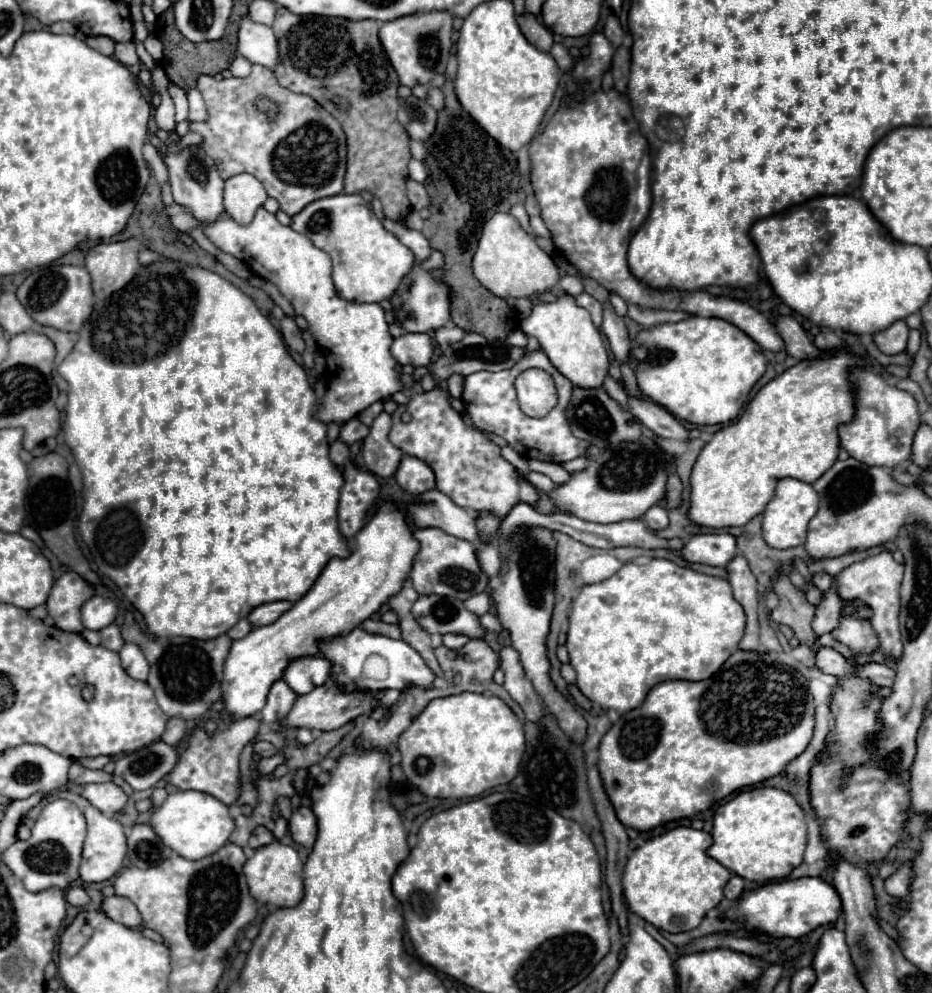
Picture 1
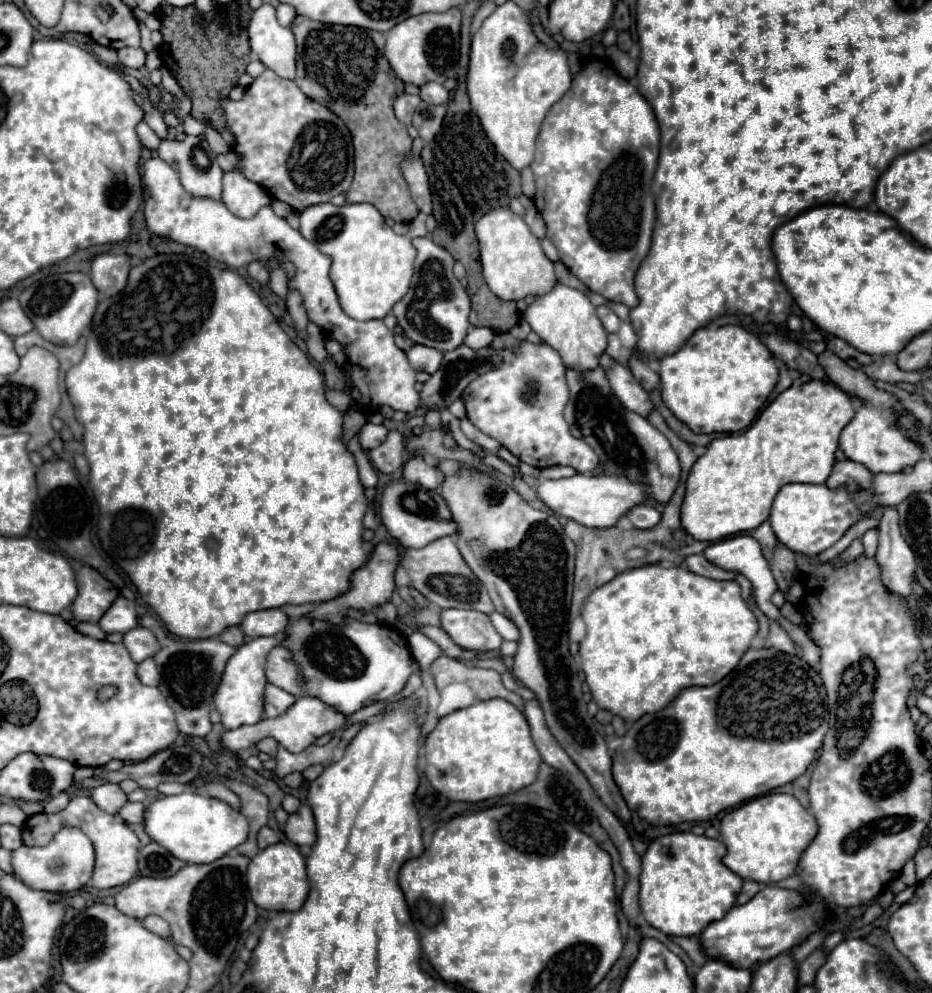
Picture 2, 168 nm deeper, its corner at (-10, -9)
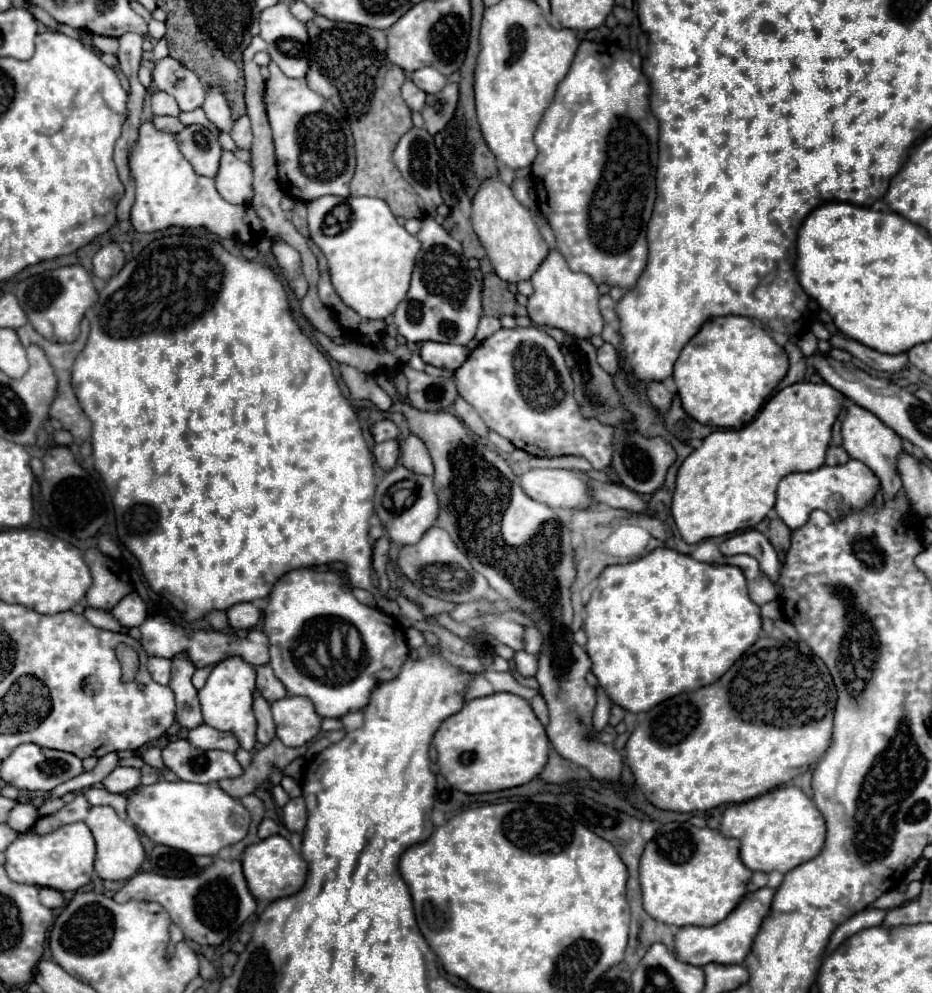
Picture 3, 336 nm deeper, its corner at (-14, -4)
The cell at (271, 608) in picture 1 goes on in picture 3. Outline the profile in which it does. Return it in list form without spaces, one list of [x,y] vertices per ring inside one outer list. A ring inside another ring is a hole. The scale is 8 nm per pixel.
[[[238,603],[236,607],[230,607],[226,611],[226,615],[228,615],[228,621],[230,621],[232,629],[250,631],[262,621],[264,611],[258,609],[256,605],[252,605],[252,603]]]

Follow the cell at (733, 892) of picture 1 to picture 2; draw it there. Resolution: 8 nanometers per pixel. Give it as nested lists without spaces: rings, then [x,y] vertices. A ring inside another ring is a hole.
[[[746,880],[744,886],[742,886],[742,890],[740,890],[740,894],[738,894],[738,904],[746,904],[752,896],[756,896],[756,892],[760,892],[760,888],[762,888],[762,884]]]

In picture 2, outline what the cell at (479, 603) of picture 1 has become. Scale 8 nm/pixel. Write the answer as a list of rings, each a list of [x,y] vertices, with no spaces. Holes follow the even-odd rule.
[[[494,612],[490,616],[494,628],[498,630],[498,634],[504,638],[504,640],[512,640],[512,642],[518,642],[520,640],[520,630],[516,628],[516,624],[512,624],[512,620],[508,620],[504,614],[498,614]]]

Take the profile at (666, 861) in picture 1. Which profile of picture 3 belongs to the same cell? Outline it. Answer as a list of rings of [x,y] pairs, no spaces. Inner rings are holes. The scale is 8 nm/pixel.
[[[690,823],[662,825],[654,839],[646,843],[640,859],[644,911],[652,919],[676,927],[720,923],[746,895],[746,885],[752,877],[752,871],[740,861],[738,847],[738,839],[728,839],[710,827],[698,829]]]

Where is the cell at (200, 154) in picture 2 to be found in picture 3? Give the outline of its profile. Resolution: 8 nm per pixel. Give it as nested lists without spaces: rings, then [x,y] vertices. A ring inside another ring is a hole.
[[[190,125],[184,127],[176,135],[178,147],[186,161],[192,165],[192,169],[198,175],[214,179],[218,169],[220,169],[220,157],[222,157],[222,147],[216,139],[216,135],[200,125]]]

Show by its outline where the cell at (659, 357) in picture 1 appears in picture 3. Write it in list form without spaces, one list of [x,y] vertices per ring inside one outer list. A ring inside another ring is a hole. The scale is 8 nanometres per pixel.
[[[740,315],[716,317],[688,341],[674,365],[674,381],[684,411],[710,427],[740,429],[759,413],[788,371],[786,351],[756,321]]]

